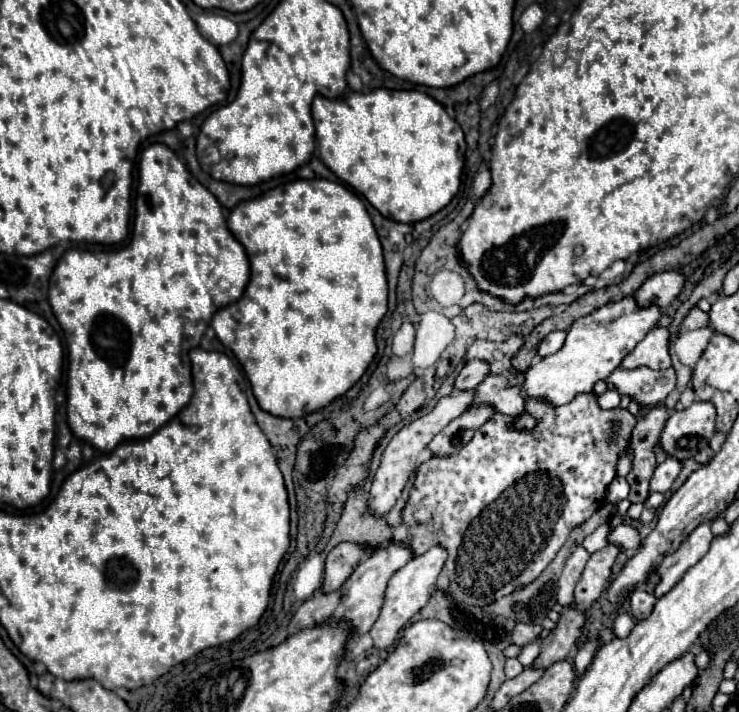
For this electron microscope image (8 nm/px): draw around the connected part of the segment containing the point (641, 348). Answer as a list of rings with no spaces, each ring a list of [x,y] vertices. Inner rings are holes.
[[[652,328],[646,338],[622,360],[620,368],[634,370],[640,366],[648,366],[652,370],[670,368],[670,354],[668,354],[668,328]]]

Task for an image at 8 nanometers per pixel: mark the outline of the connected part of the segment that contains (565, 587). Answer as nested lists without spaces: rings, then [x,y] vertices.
[[[578,546],[574,554],[570,556],[570,560],[566,562],[560,582],[558,582],[558,602],[562,606],[568,606],[574,600],[574,588],[580,582],[580,576],[588,560],[590,560],[590,552],[584,546]]]

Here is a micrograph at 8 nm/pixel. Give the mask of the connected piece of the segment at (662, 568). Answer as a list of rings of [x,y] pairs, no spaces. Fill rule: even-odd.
[[[702,522],[688,534],[688,538],[678,546],[676,552],[664,556],[662,564],[658,566],[660,580],[654,588],[656,598],[660,598],[668,590],[672,590],[672,586],[686,574],[686,570],[692,568],[708,552],[712,538],[714,538],[714,534],[710,530],[710,522]]]

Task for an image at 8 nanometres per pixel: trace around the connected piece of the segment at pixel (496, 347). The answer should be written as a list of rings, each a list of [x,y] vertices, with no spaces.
[[[524,336],[508,338],[506,342],[474,342],[464,360],[484,360],[490,366],[492,374],[502,374],[512,370],[512,356],[518,352],[518,348],[524,344]]]

